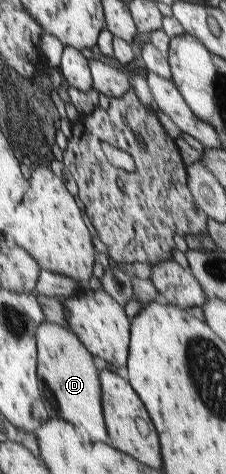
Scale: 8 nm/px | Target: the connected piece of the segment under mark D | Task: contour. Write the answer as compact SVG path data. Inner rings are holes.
M46 321L36 328L35 348L37 386L48 418L64 419L76 425L83 433L88 433L90 441L108 443L109 437L105 430L104 411L100 401L98 373L89 350L68 327Z

